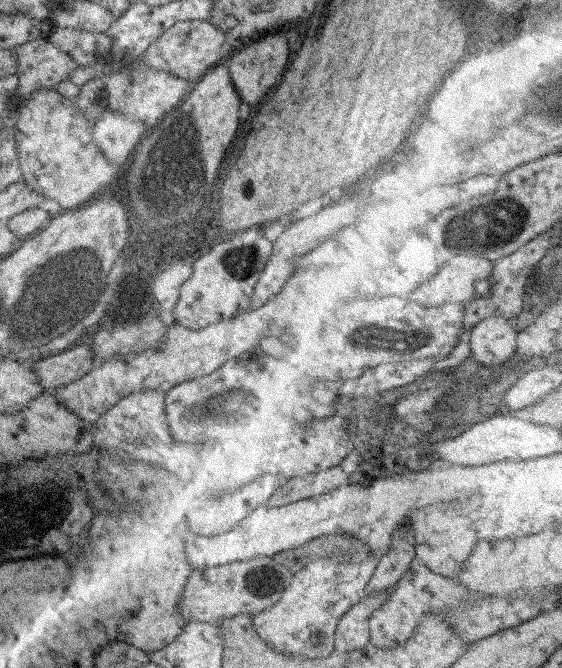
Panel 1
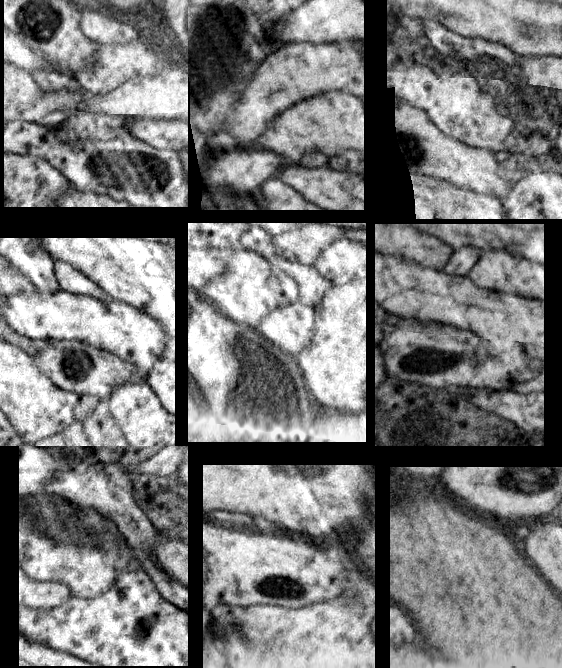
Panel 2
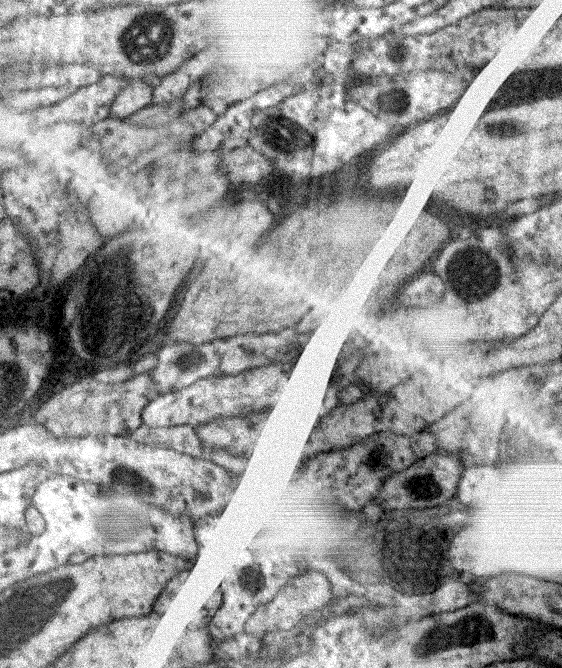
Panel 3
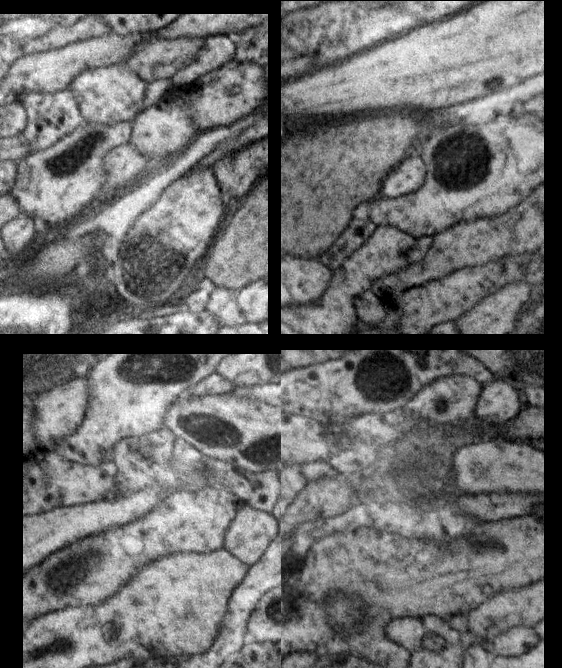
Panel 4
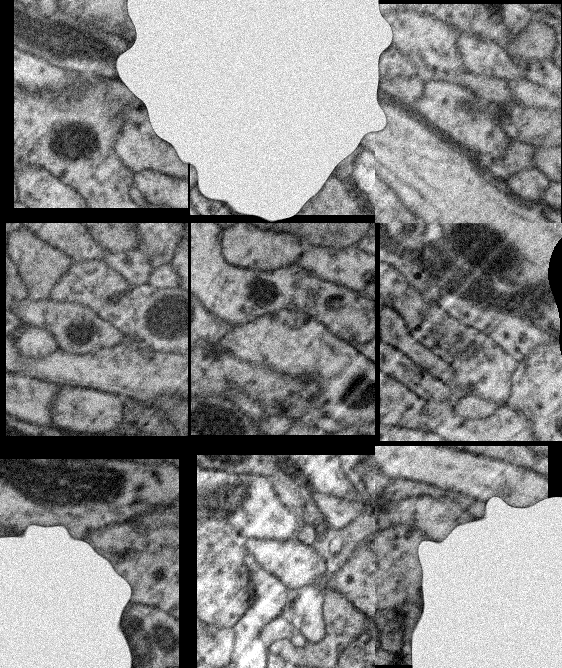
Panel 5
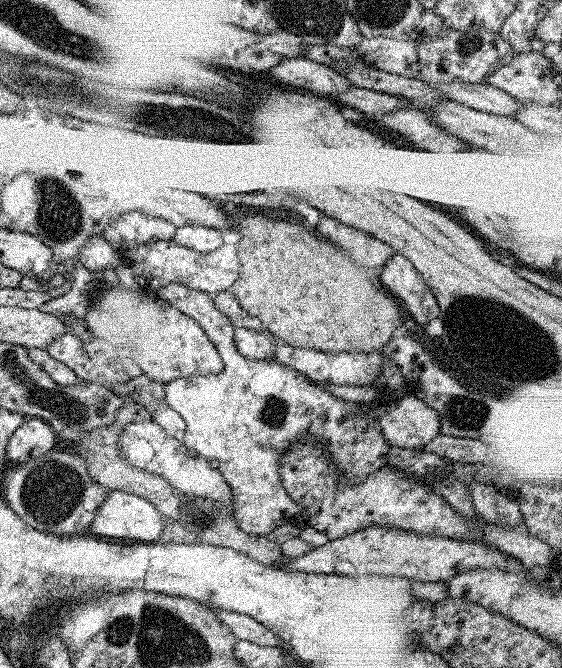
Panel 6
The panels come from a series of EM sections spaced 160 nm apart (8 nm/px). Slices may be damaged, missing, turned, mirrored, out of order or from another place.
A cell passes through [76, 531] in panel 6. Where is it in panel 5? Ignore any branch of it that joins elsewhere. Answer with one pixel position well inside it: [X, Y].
[21, 396]

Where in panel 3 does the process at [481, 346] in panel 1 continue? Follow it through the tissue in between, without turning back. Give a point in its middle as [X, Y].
[479, 486]

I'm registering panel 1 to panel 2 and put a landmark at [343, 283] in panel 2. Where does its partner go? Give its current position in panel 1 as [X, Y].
[67, 84]

